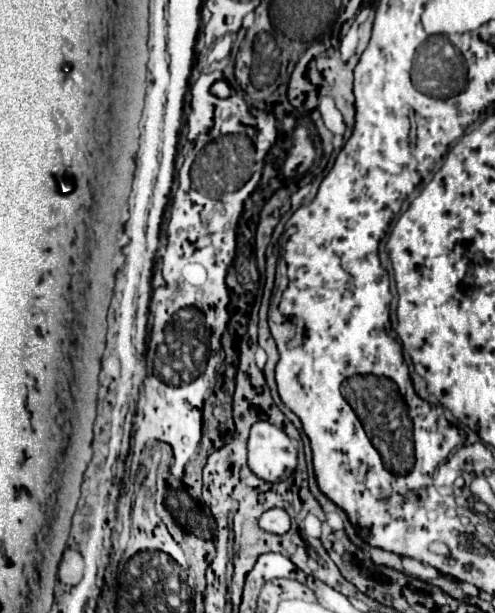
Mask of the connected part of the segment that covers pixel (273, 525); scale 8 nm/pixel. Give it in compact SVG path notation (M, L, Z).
M270 508L260 518L260 528L272 534L286 534L290 530L290 516L282 508Z

